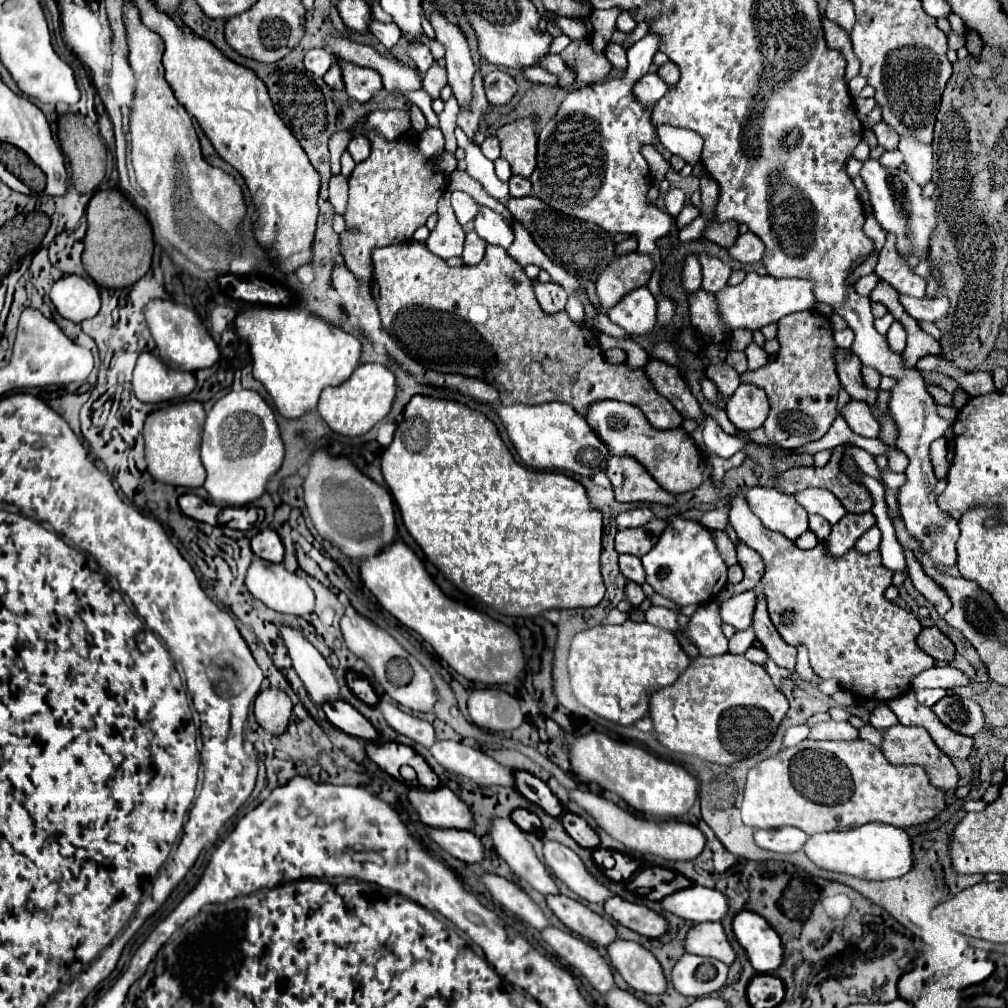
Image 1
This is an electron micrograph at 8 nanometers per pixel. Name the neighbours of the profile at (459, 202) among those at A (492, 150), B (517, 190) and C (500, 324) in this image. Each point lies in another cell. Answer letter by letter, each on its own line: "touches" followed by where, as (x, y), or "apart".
A: apart
B: apart
C: apart

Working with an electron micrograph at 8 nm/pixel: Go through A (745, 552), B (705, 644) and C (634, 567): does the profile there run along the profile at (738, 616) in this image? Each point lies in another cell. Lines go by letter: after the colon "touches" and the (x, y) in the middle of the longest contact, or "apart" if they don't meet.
A: touches (735, 595)
B: touches (720, 614)
C: apart

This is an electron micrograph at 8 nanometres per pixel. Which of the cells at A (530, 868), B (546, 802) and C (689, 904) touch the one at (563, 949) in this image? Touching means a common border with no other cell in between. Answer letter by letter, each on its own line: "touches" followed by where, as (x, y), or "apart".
A: apart
B: apart
C: apart

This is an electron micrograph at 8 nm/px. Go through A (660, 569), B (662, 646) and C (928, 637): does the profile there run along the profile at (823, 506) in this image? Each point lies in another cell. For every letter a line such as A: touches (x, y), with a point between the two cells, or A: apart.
A: apart
B: apart
C: apart

